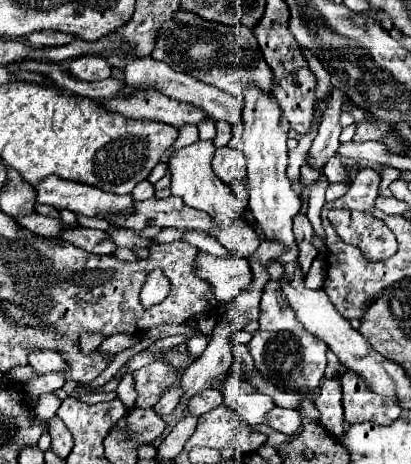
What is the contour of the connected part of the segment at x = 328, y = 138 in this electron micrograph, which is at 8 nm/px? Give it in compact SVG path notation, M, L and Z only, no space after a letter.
M333 90L333 100L323 116L323 122L319 124L319 130L317 130L317 136L313 140L313 146L307 154L307 164L321 172L325 162L335 156L335 150L339 146L339 134L341 134L341 128L339 128L339 116L341 116L341 104L345 102L345 94L341 90Z

